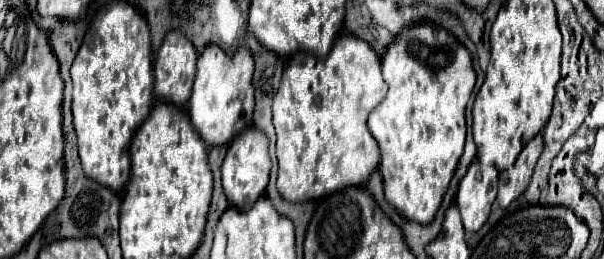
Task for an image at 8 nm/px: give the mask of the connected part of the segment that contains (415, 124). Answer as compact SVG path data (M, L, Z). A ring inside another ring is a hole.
M432 22L404 28L382 56L382 76L388 84L386 98L370 112L368 126L380 146L378 172L384 180L386 200L396 206L408 220L430 224L448 190L450 178L464 150L466 138L466 104L476 84L472 58L468 50L442 26Z

